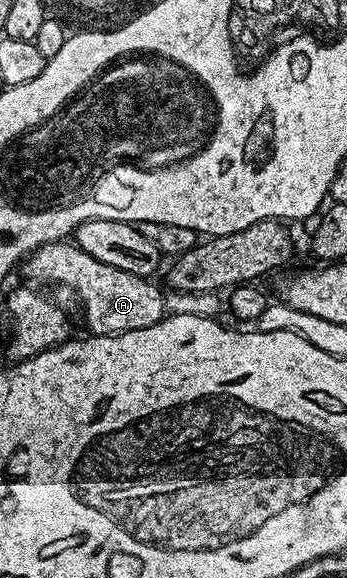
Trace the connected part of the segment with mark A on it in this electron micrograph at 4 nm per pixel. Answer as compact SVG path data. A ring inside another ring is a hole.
M68 240L46 243L36 248L21 263L20 270L23 270L29 283L38 286L56 284L76 291L88 328L86 330L93 336L115 336L130 330L146 329L164 319L167 313L165 293L154 284L155 281L98 262Z

